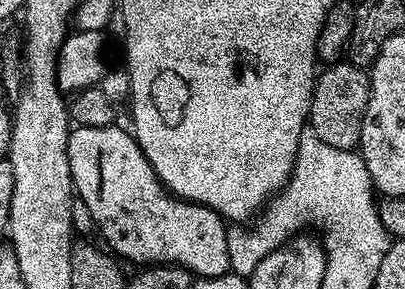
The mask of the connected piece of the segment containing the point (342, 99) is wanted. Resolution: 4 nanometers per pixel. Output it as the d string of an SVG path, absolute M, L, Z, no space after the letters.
M346 59L327 64L323 69L326 70L317 74L314 83L309 128L317 137L324 139L328 147L357 150L362 139L364 111L370 98L369 72L361 65L350 64Z

